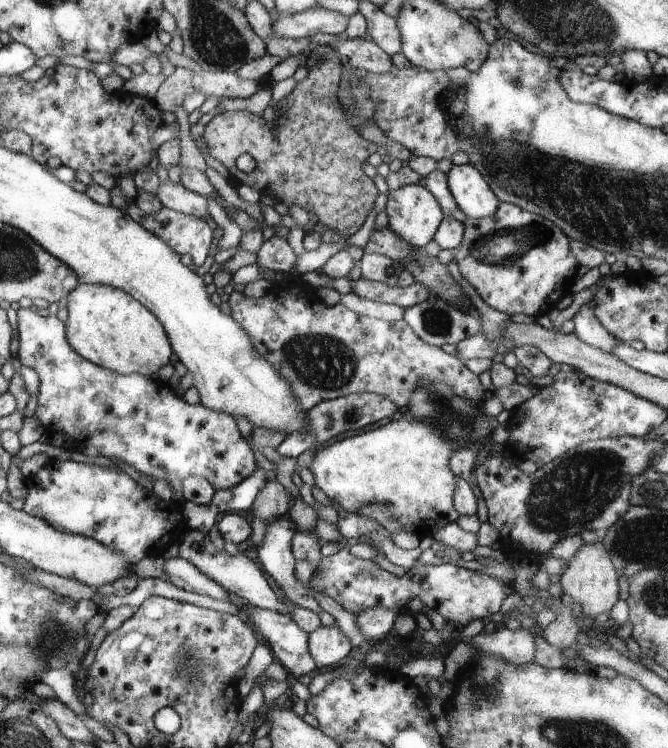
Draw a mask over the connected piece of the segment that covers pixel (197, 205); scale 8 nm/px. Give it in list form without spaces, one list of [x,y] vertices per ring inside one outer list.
[[[172,181],[164,182],[164,184],[160,184],[156,196],[164,207],[176,212],[192,215],[199,219],[211,216],[207,198],[184,188],[181,184],[175,184]]]

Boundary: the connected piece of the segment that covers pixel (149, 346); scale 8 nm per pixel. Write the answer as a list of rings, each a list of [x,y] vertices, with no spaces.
[[[80,283],[67,298],[69,343],[86,360],[117,373],[144,376],[157,373],[172,360],[172,344],[158,316],[122,289]]]

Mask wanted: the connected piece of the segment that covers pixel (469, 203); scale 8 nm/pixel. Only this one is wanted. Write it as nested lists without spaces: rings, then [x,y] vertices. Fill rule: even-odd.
[[[469,162],[451,165],[446,180],[454,202],[467,217],[482,219],[492,216],[502,203],[482,172]]]

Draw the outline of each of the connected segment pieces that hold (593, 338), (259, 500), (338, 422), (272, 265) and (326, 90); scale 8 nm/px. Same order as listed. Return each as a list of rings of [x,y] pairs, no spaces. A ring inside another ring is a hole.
[[[587,305],[582,306],[580,312],[573,317],[573,321],[575,324],[573,333],[587,345],[610,353],[620,342],[598,322],[594,311]]]
[[[266,481],[256,495],[250,512],[264,520],[280,518],[286,514],[294,502],[294,497],[279,481]]]
[[[352,393],[345,397],[322,401],[310,410],[307,410],[307,425],[303,432],[292,433],[289,437],[286,437],[275,448],[275,451],[280,456],[298,458],[302,452],[306,452],[308,449],[312,450],[312,448],[324,444],[326,440],[330,440],[337,434],[362,430],[362,428],[366,428],[366,426],[370,426],[370,424],[374,424],[374,422],[378,422],[382,418],[390,420],[396,410],[398,410],[397,404],[394,404],[388,397],[370,393]]]
[[[274,235],[257,250],[257,266],[288,274],[296,265],[297,256],[287,239]]]
[[[328,45],[316,46],[310,54],[311,67],[307,68],[308,75],[298,81],[292,92],[280,98],[281,118],[276,114],[275,126],[261,115],[249,111],[222,111],[212,117],[205,125],[203,140],[207,143],[209,155],[228,168],[230,180],[235,185],[244,185],[256,189],[262,196],[277,196],[280,203],[288,208],[300,206],[308,213],[317,216],[317,223],[350,238],[364,224],[374,200],[380,193],[374,182],[362,172],[362,162],[376,153],[377,145],[364,139],[352,126],[348,116],[342,112],[337,103],[337,91],[341,75],[341,56],[335,48]],[[242,154],[250,154],[256,162],[250,173],[240,171],[236,167],[236,159]]]

